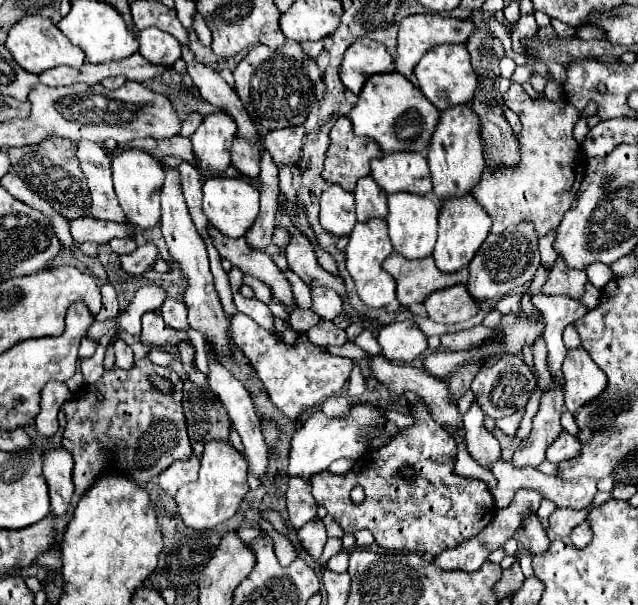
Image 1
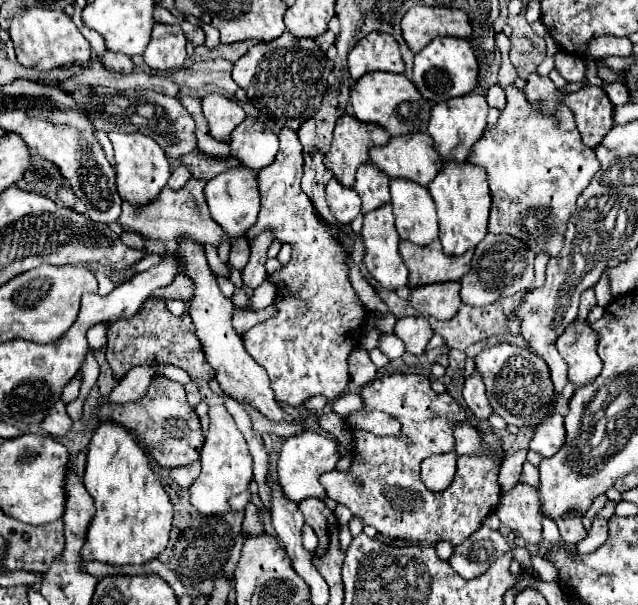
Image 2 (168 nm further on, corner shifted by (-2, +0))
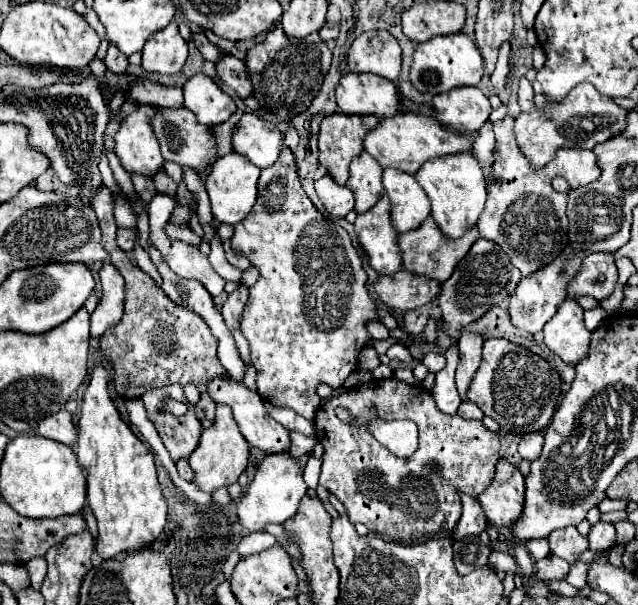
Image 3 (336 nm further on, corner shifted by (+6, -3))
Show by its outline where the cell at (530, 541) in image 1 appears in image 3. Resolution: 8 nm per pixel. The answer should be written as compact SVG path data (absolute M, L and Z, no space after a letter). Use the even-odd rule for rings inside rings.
M500 459L496 465L496 479L492 487L480 495L482 509L490 521L490 525L498 529L510 529L524 509L524 477L522 473L508 461Z

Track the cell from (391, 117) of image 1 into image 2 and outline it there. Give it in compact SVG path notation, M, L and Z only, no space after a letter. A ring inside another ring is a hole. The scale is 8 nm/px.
M370 72L364 74L350 88L350 104L354 108L354 116L362 122L376 122L388 130L390 136L400 136L416 130L424 130L430 120L428 100L420 96L416 86L404 74L392 72Z

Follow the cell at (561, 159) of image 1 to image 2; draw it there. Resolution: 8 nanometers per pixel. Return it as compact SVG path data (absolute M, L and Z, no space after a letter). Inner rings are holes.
M512 84L506 88L506 100L508 104L494 130L476 142L468 156L472 164L488 172L492 192L488 232L520 238L534 254L546 252L552 258L558 256L564 246L564 228L576 208L578 194L600 170L600 162L594 150L582 144L574 114L566 106L558 108L556 122L548 116L540 116L526 102L524 92Z

